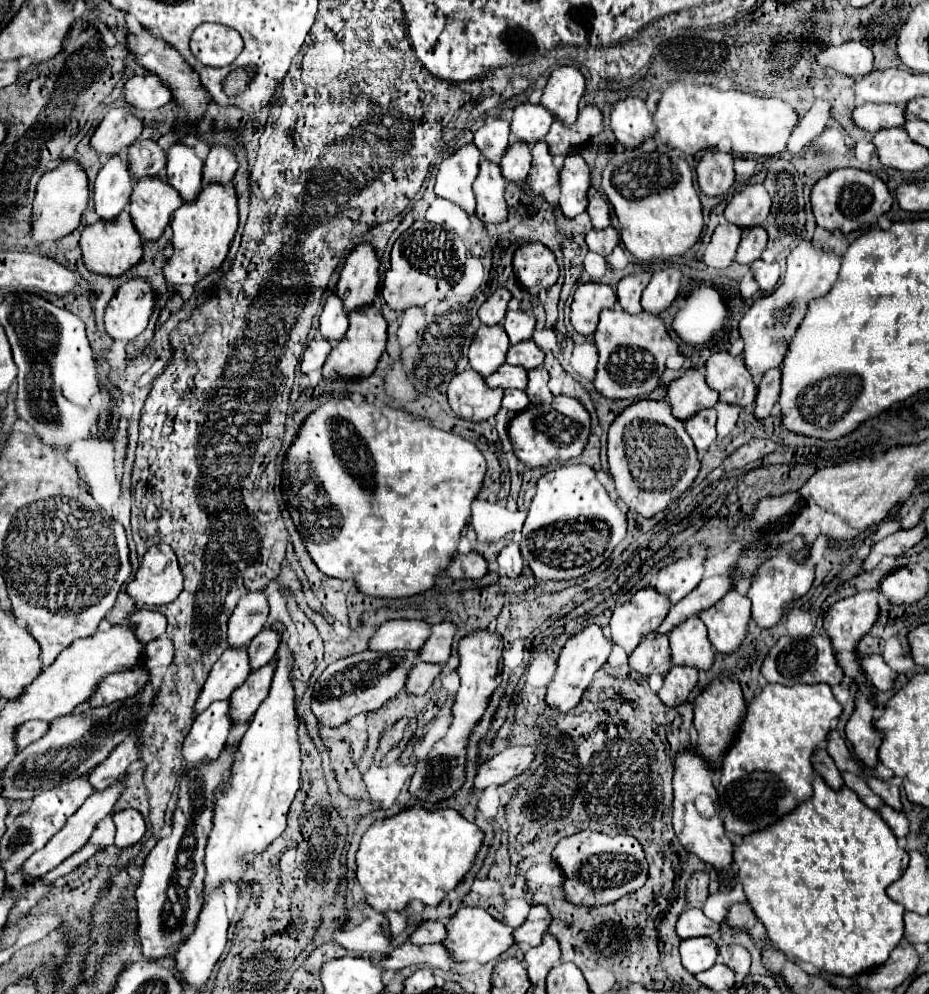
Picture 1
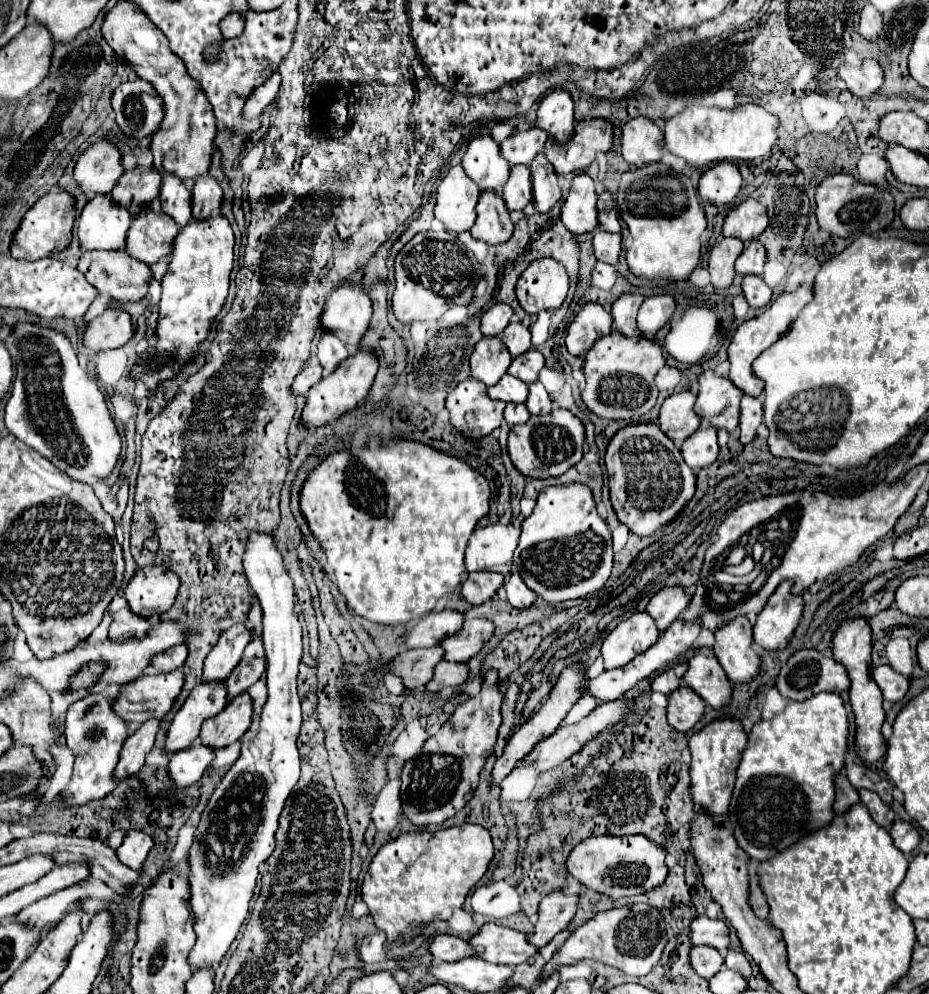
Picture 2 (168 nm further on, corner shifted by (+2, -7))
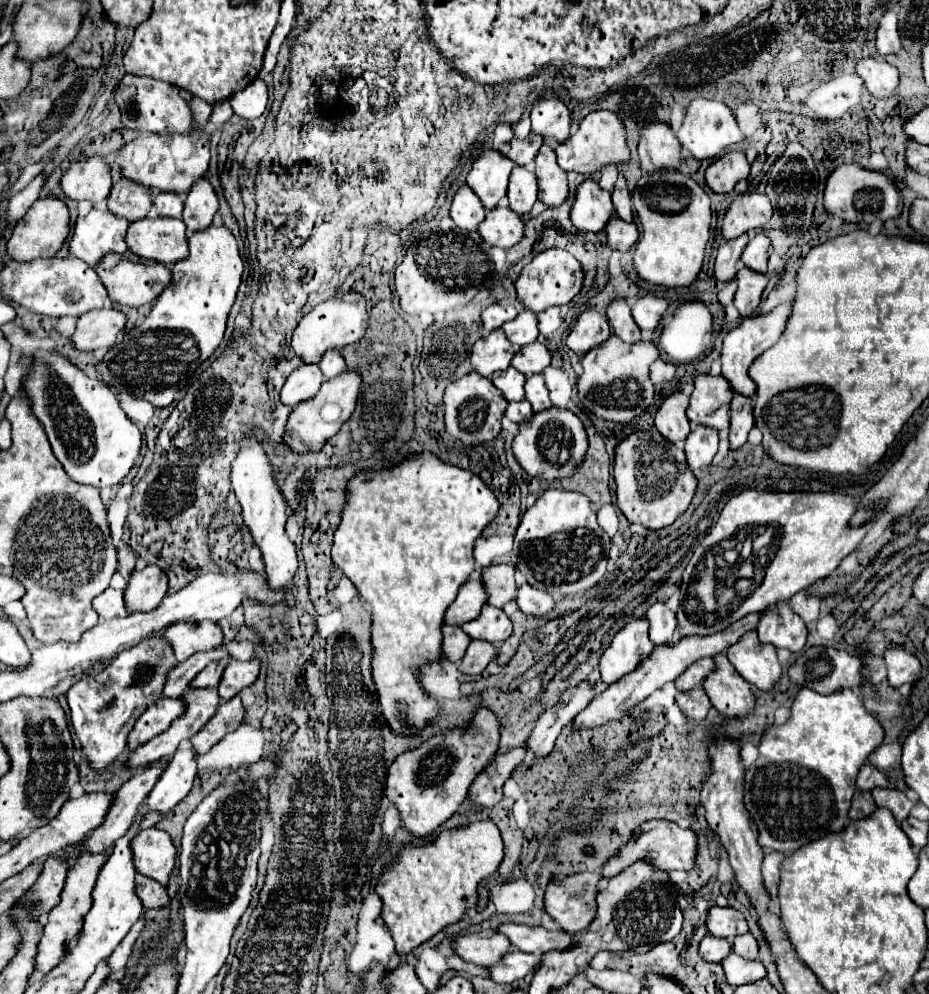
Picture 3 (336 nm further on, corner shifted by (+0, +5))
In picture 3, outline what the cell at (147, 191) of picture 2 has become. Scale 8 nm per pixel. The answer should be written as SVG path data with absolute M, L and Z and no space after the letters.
M120 178L108 196L108 210L118 216L126 218L128 222L136 222L146 218L148 210L152 208L152 196L146 186Z

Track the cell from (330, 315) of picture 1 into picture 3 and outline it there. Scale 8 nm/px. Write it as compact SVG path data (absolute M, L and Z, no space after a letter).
M330 350L324 354L322 362L320 362L320 370L324 374L324 380L328 378L336 378L338 374L342 374L346 370L346 362L340 354L340 350Z

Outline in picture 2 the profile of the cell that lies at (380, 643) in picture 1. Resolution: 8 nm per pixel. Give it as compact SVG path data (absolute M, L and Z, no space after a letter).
M442 610L442 612L430 612L426 618L422 618L410 632L404 644L412 648L424 648L424 646L436 646L442 638L452 636L462 628L464 616L454 610Z

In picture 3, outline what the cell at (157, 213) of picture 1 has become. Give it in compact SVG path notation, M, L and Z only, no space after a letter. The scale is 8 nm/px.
M144 218L128 226L128 250L160 264L176 264L188 254L186 226L176 218Z

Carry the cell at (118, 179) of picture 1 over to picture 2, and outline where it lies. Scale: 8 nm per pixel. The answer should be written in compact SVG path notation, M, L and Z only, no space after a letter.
M100 194L88 200L78 220L78 238L86 250L120 250L132 216L124 206Z

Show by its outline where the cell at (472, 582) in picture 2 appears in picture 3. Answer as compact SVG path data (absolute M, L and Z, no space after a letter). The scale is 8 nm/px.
M510 564L488 566L484 570L484 588L488 592L488 604L504 608L506 602L514 600L514 594L518 590L514 580L514 566Z

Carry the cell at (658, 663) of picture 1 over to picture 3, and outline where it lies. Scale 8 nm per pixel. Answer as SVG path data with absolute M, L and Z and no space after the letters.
M700 658L698 662L694 662L686 672L682 672L682 676L676 678L676 688L680 692L690 692L696 686L700 686L708 674L712 674L716 670L714 658Z

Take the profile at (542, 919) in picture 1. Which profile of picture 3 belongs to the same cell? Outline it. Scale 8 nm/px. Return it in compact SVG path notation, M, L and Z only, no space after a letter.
M580 872L548 884L544 908L560 924L562 930L576 934L594 920L600 880L602 874Z

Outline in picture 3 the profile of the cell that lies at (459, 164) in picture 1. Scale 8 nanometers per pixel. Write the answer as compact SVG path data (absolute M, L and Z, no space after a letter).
M464 184L452 200L450 216L458 228L476 230L478 224L482 222L482 218L486 216L486 210L484 210L482 202L478 202L476 194Z

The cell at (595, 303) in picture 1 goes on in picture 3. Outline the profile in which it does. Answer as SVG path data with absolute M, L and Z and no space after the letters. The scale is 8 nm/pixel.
M586 310L576 320L572 332L566 338L566 344L574 354L584 356L592 348L602 346L606 342L606 338L610 338L610 326L608 326L606 316L596 310Z

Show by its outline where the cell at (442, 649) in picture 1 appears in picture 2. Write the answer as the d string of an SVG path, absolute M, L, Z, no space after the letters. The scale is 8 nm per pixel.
M466 618L462 630L452 634L452 638L444 638L438 646L444 646L444 660L448 662L466 662L476 652L482 650L484 642L494 632L494 624L488 620Z

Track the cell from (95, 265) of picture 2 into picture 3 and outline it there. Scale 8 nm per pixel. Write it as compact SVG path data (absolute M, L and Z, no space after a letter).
M106 254L100 260L100 264L96 266L96 272L98 272L102 284L106 286L108 296L114 302L124 304L124 306L132 306L132 308L140 308L140 306L152 304L154 298L158 298L162 294L162 290L172 280L170 270L164 264L160 264L160 262L146 262L146 260L132 262L126 256L118 256L118 254Z

